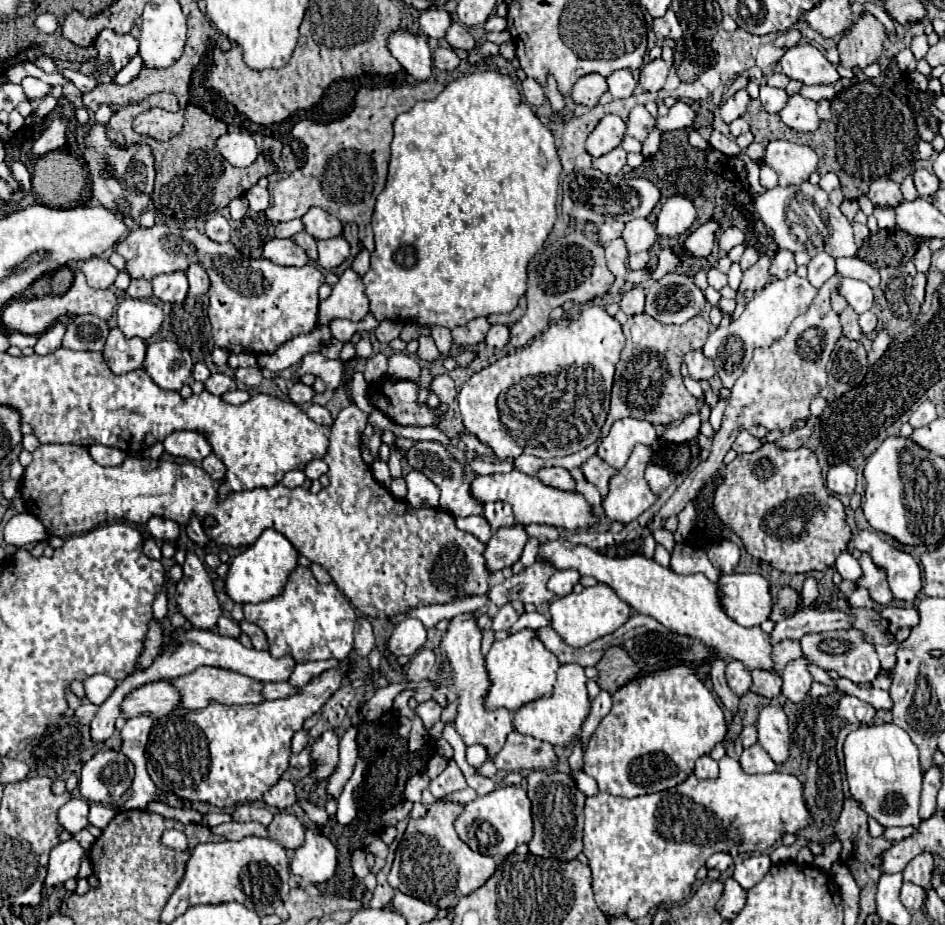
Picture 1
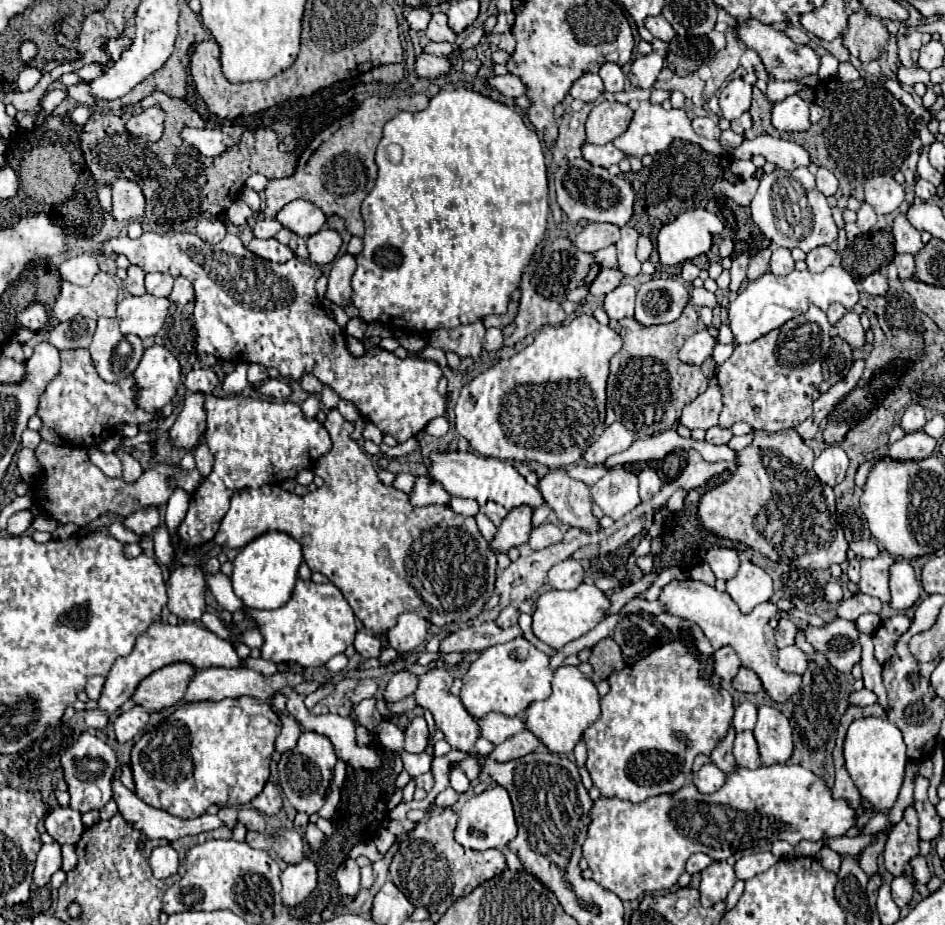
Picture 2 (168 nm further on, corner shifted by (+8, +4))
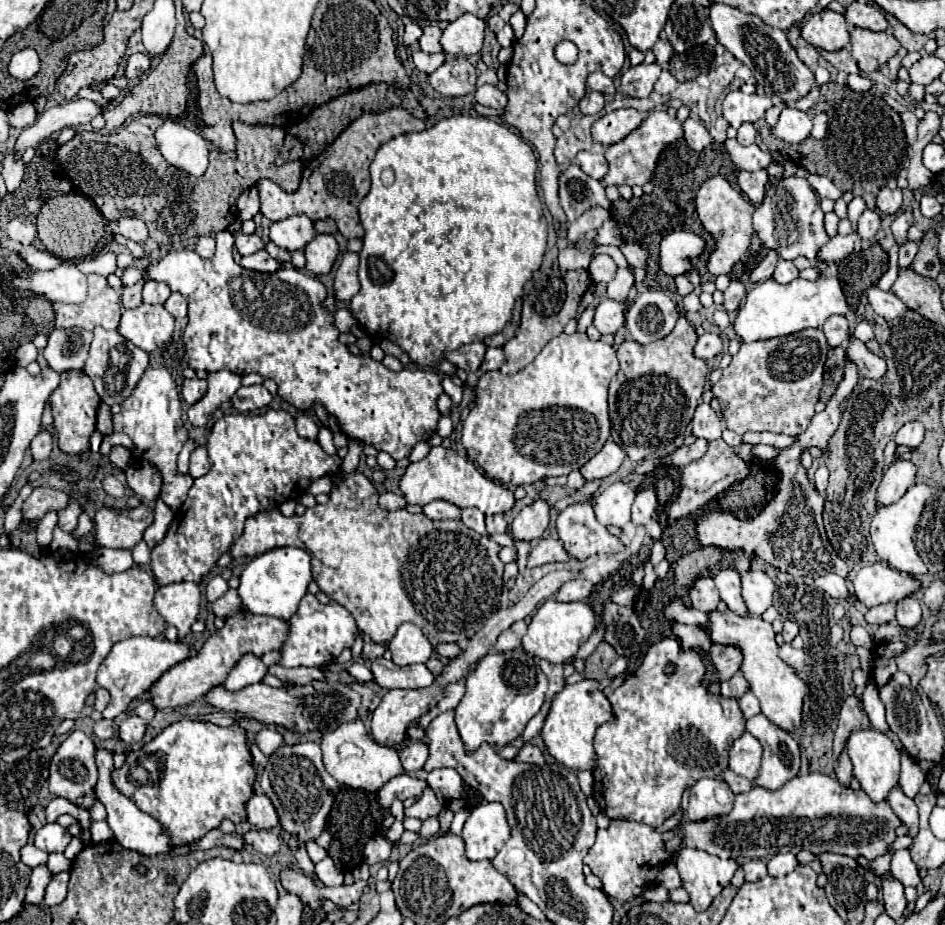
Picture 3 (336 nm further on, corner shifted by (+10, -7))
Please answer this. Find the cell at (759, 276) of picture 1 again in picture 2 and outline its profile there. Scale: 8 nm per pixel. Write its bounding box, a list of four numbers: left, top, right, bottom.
[746,249,770,281]

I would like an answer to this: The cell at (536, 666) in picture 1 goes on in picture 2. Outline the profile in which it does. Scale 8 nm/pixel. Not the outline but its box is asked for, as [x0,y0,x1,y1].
[460,637,552,717]

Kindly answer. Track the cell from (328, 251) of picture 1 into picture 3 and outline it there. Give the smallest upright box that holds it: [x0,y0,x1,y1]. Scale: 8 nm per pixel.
[304,234,338,276]

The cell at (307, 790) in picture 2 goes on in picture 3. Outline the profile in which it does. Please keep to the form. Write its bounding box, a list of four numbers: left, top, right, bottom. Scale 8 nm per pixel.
[260,742,338,878]

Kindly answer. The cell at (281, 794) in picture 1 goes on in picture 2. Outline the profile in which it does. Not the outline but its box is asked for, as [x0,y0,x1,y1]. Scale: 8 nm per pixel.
[252,781,282,815]

